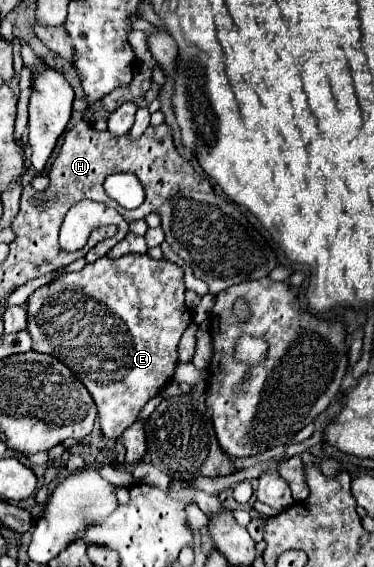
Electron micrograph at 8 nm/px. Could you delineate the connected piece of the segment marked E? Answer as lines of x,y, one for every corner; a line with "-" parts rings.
126,254
120,258
102,256
86,264
80,272
62,274
28,298
32,350
56,356
78,376
98,406
98,422
106,438
120,438
138,420
144,404
172,380
180,336
192,322
192,312
184,304
184,290
184,274
178,264
154,260
148,254

